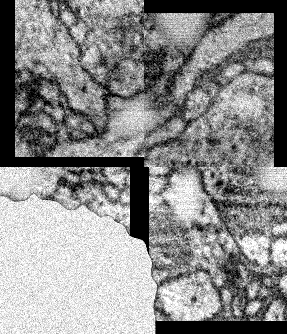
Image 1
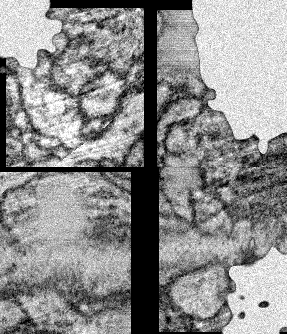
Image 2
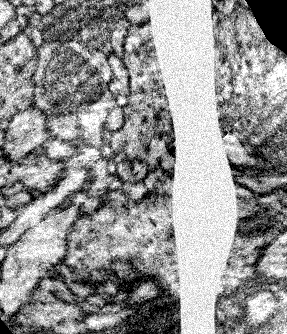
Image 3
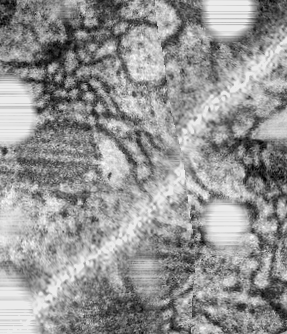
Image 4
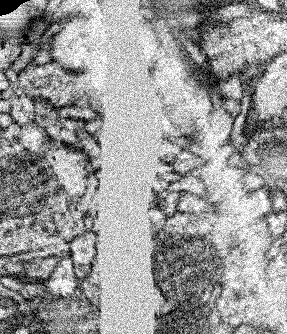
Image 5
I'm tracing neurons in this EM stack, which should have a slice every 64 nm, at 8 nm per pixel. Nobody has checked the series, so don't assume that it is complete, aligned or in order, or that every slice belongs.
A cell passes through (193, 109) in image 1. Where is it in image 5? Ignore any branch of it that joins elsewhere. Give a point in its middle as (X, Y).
(82, 249)

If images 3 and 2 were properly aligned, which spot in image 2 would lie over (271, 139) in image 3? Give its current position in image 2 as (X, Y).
(261, 184)

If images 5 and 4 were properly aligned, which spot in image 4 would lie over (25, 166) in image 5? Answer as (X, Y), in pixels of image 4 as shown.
(70, 137)

